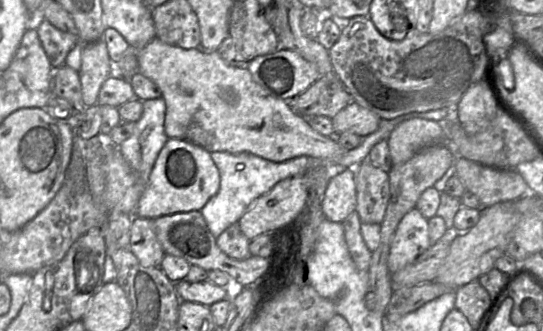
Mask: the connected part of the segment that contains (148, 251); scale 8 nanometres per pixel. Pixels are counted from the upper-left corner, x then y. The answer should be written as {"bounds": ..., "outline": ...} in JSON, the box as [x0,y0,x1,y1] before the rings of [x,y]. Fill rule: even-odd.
{"bounds":[129,219,165,267],"outline":[[[132,219],[129,248],[143,267],[160,267],[165,252],[156,237],[152,219]]]}

